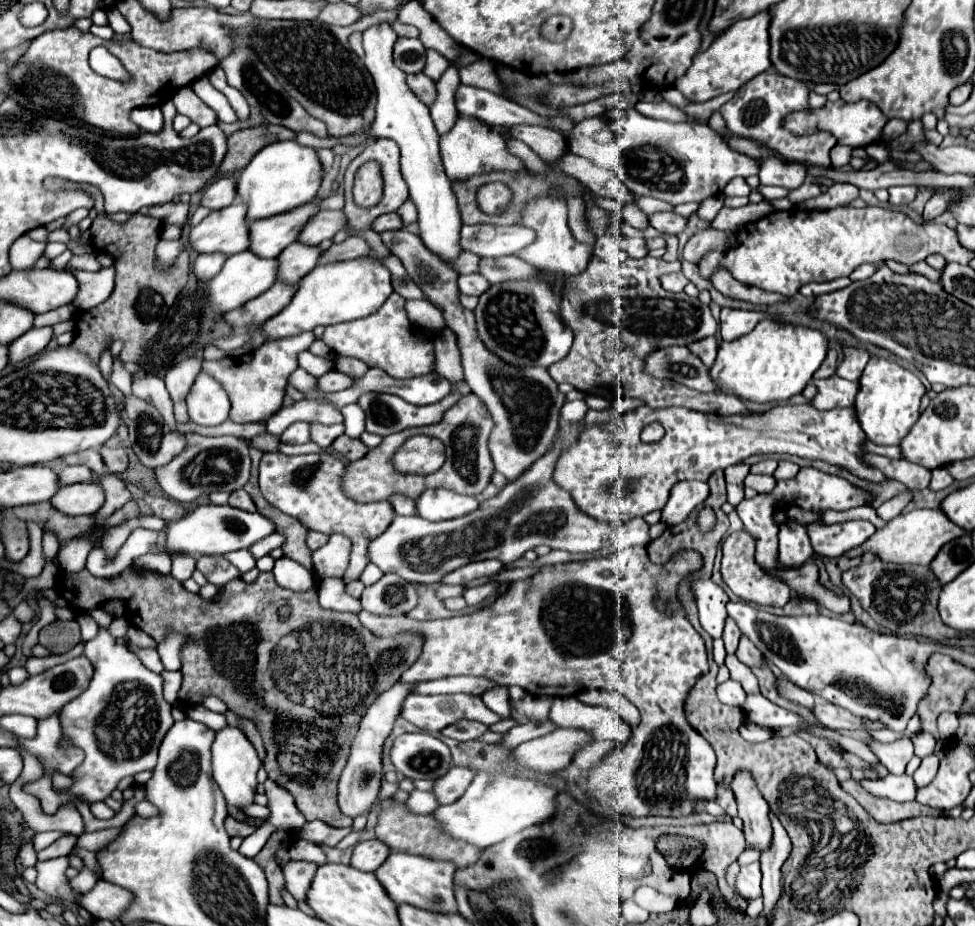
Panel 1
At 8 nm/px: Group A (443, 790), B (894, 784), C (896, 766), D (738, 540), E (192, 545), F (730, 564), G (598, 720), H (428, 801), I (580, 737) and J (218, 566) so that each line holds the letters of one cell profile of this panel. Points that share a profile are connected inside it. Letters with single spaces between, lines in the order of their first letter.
A
B
C
D F
E
G
H
I
J

